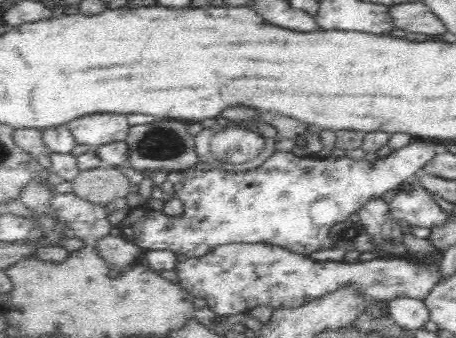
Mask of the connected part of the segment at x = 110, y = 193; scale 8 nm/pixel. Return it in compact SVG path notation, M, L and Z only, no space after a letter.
M113 168L80 171L72 182L72 193L87 202L106 207L113 199L129 194L129 180Z

